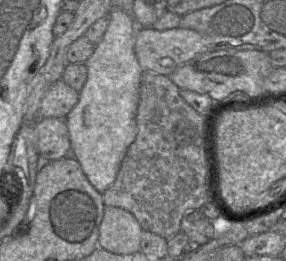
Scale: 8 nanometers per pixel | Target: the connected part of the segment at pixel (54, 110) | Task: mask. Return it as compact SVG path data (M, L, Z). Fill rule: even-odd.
M60 79L43 96L39 107L39 117L65 119L78 103L78 99L79 93Z

